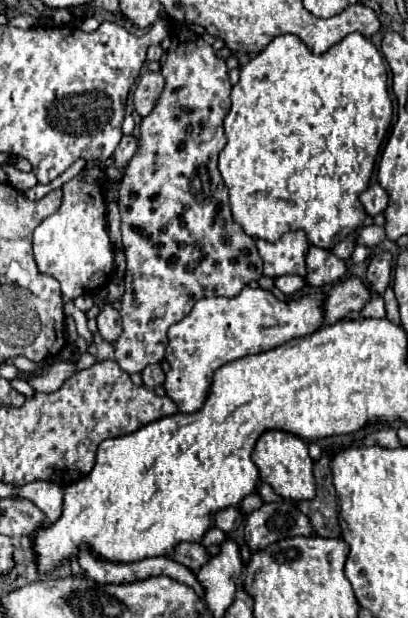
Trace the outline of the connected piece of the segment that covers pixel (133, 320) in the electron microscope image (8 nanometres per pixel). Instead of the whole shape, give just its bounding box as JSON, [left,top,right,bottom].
[114,24,262,374]

